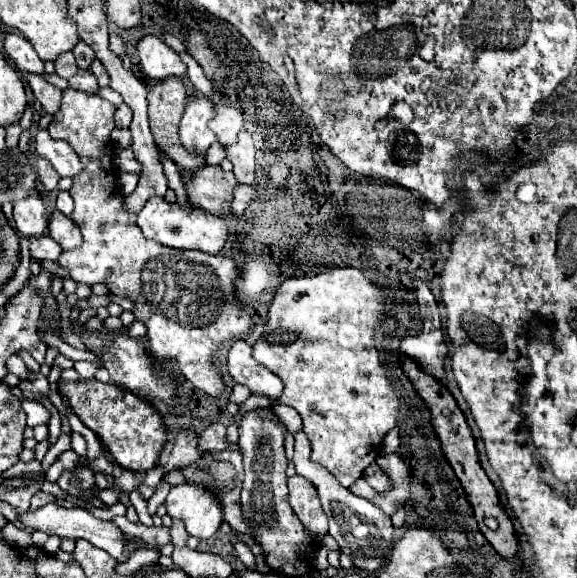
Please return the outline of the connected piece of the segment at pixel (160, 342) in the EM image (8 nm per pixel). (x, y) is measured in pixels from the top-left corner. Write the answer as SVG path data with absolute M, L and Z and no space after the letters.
M67 88L63 92L63 102L59 112L53 116L49 124L49 134L53 138L61 138L69 142L69 146L77 152L83 170L81 174L73 176L73 186L71 186L71 196L75 200L75 210L71 218L75 224L81 228L83 234L83 246L77 250L63 252L59 256L59 266L69 272L69 276L79 282L79 284L109 284L109 292L115 296L129 298L133 302L133 316L135 320L143 322L147 326L147 336L149 336L149 352L151 356L159 362L171 362L177 370L177 374L183 374L191 384L209 396L219 396L225 388L225 382L221 378L221 370L217 368L217 354L219 348L235 338L243 338L243 334L249 332L251 320L249 314L241 308L241 304L235 300L235 280L239 276L237 266L233 260L227 256L213 256L205 254L199 250L175 250L175 248L165 248L163 244L151 242L143 236L141 228L137 228L137 214L129 212L125 208L125 196L117 188L117 176L115 176L115 164L113 156L115 150L111 146L111 130L115 128L113 124L113 112L115 106L109 104L107 100L99 98L97 94L87 94L81 90Z

